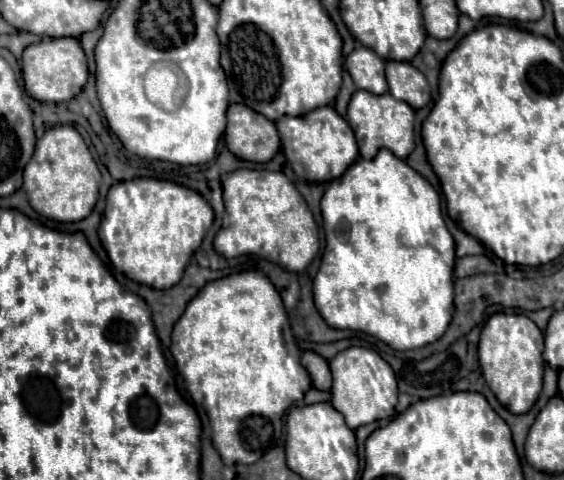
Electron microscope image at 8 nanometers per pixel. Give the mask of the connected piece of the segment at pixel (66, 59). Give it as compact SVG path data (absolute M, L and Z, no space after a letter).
M74 37L66 39L42 39L36 45L26 47L22 55L22 75L26 91L38 101L62 103L74 99L88 81L86 55L80 47L80 41Z

